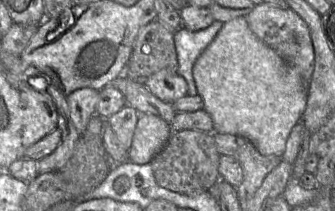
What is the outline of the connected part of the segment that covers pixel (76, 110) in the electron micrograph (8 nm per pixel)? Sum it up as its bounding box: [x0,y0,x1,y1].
[66,88,99,135]

